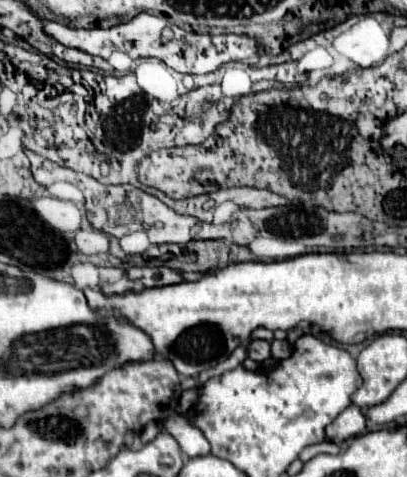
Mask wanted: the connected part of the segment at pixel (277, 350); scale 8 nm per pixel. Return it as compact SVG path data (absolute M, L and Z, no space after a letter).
M272 340L272 358L274 360L284 360L286 356L292 354L292 344L290 342L280 342L280 340Z

